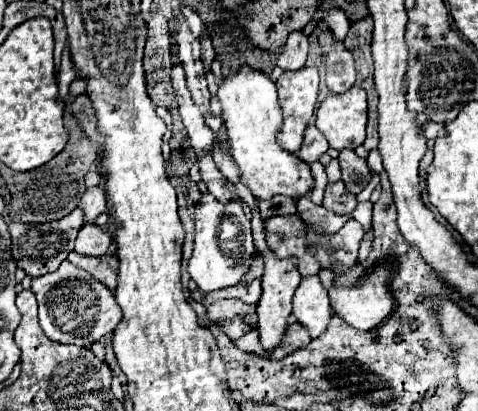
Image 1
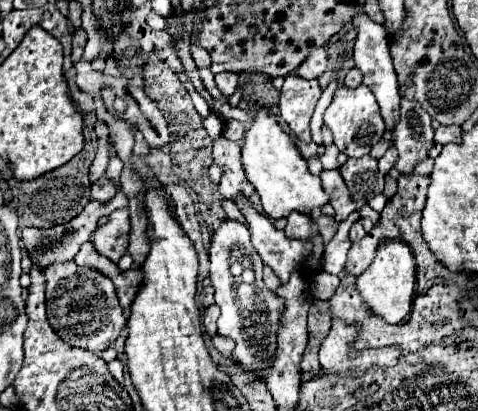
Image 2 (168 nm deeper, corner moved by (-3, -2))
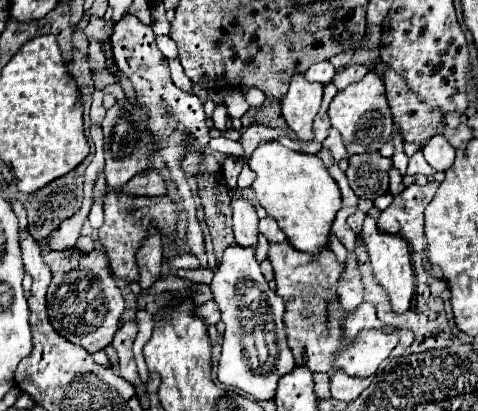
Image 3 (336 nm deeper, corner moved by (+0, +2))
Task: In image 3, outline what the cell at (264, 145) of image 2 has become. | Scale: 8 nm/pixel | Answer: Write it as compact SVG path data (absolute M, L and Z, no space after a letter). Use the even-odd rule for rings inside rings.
M279 142L261 144L249 158L251 170L257 174L253 182L259 204L275 218L293 248L309 254L329 246L331 224L341 210L341 194L337 182L329 176L325 164L317 156L293 152Z

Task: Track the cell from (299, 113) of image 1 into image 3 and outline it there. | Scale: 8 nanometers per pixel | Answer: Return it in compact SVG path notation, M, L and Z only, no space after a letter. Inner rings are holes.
M295 74L291 78L289 92L281 102L281 112L299 140L313 140L313 118L319 112L321 96L321 84L311 84L301 74Z

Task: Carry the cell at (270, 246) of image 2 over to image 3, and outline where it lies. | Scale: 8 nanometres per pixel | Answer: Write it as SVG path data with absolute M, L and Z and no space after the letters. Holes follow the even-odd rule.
M289 242L271 244L269 260L275 270L275 292L285 302L283 322L287 344L295 360L307 360L305 364L311 372L325 372L329 376L333 376L337 370L357 378L375 374L379 364L397 346L399 334L387 334L383 330L361 330L353 340L343 340L343 322L349 312L339 304L337 282L345 272L345 264L341 264L331 250L323 250L315 256L295 250Z

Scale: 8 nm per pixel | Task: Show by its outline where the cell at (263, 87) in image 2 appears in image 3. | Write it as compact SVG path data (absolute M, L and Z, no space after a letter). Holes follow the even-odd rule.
M265 100L265 104L261 108L251 108L241 118L241 124L243 124L243 128L247 128L251 124L263 124L263 126L269 126L269 128L287 130L287 122L281 116L281 108L273 100Z

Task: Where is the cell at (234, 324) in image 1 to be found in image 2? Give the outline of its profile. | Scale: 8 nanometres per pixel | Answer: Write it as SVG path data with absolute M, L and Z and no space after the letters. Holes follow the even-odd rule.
M216 304L208 306L206 312L204 312L204 330L208 336L216 336L216 320L218 320L218 314L220 314L220 308L216 308Z

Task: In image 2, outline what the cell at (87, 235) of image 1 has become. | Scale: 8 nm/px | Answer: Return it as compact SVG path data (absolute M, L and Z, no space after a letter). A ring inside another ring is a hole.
M120 208L108 216L108 222L94 232L94 248L98 254L118 262L122 254L128 250L128 234L130 234L130 220L128 208Z

